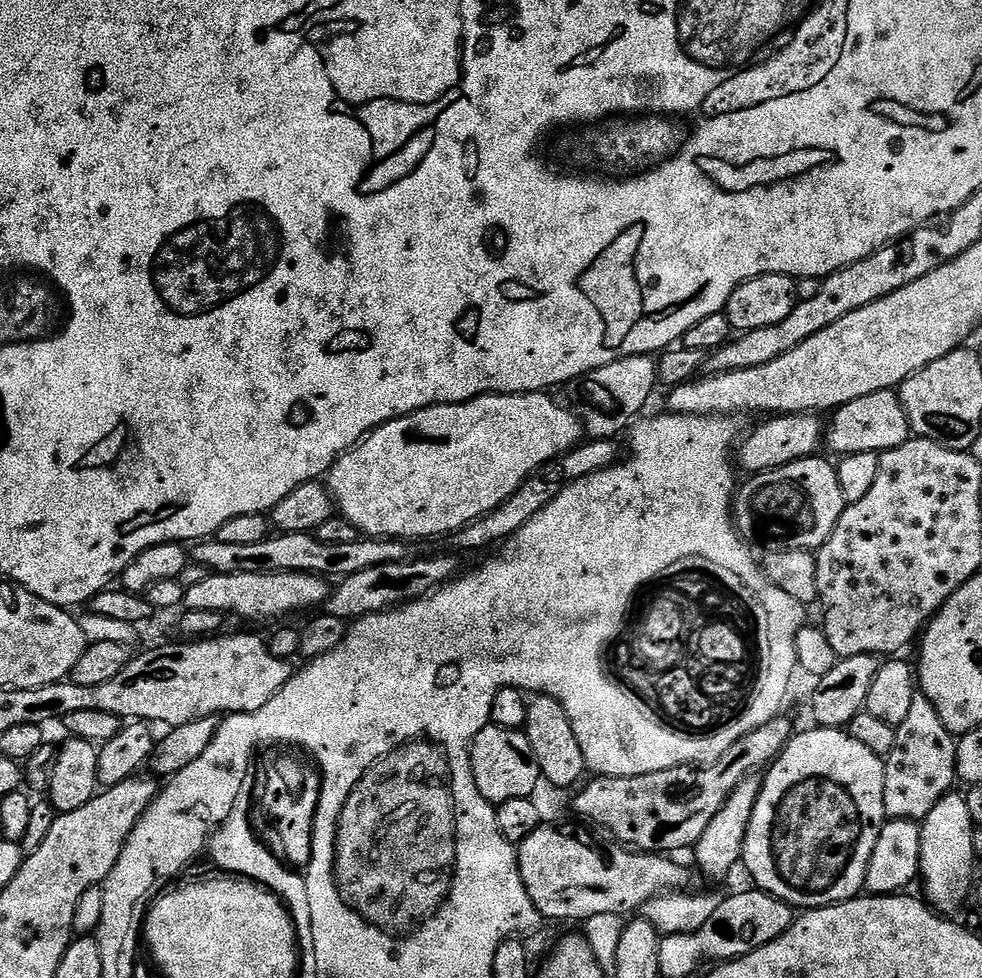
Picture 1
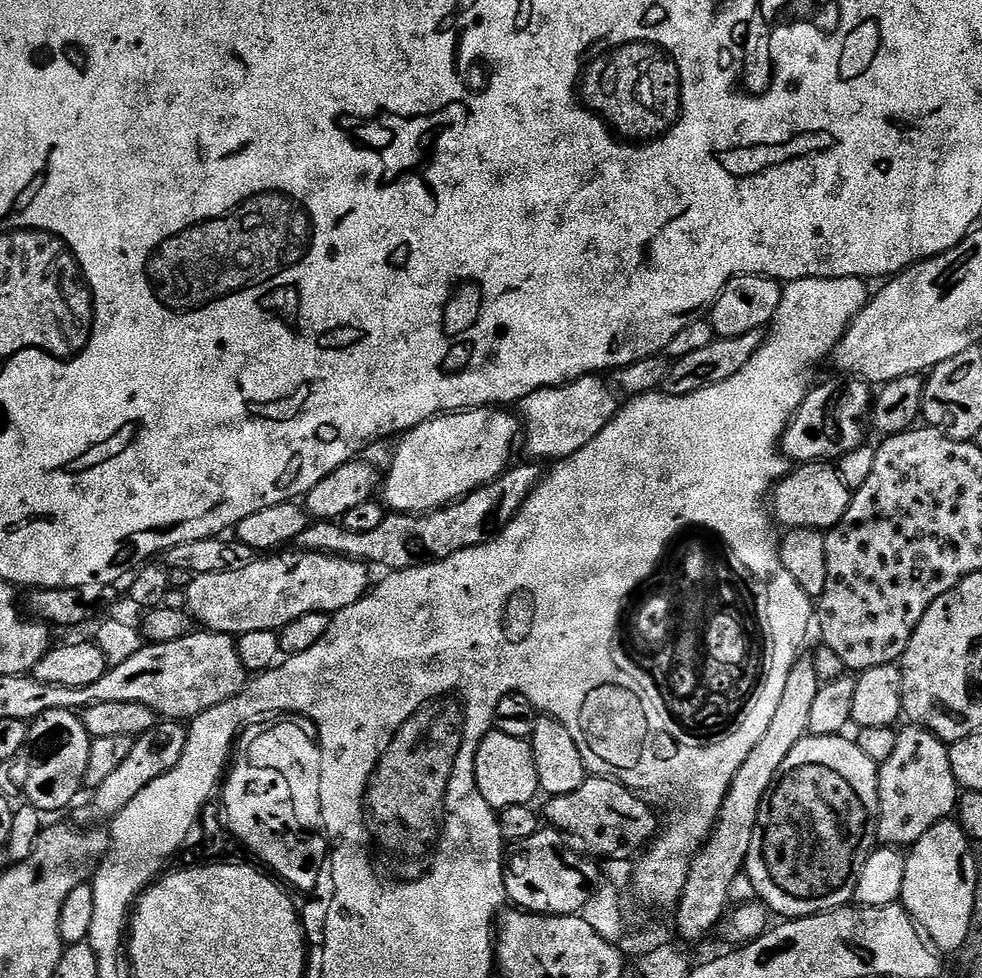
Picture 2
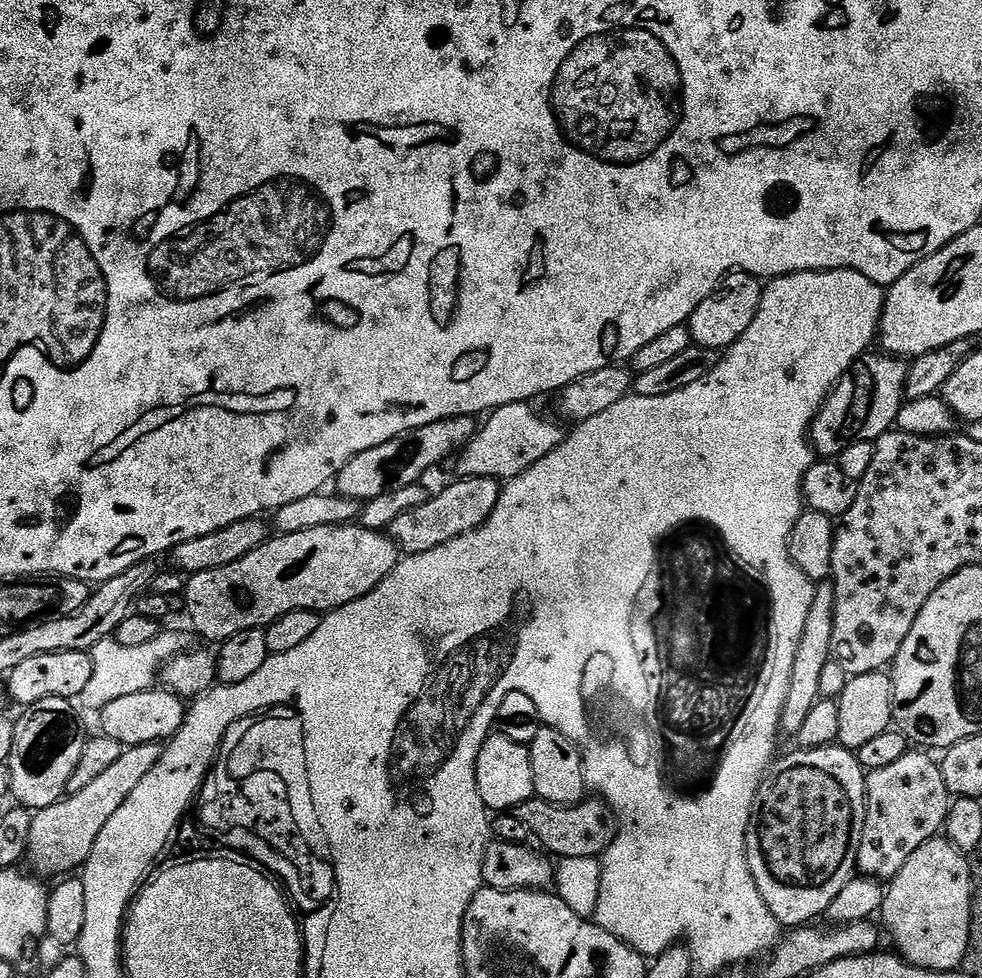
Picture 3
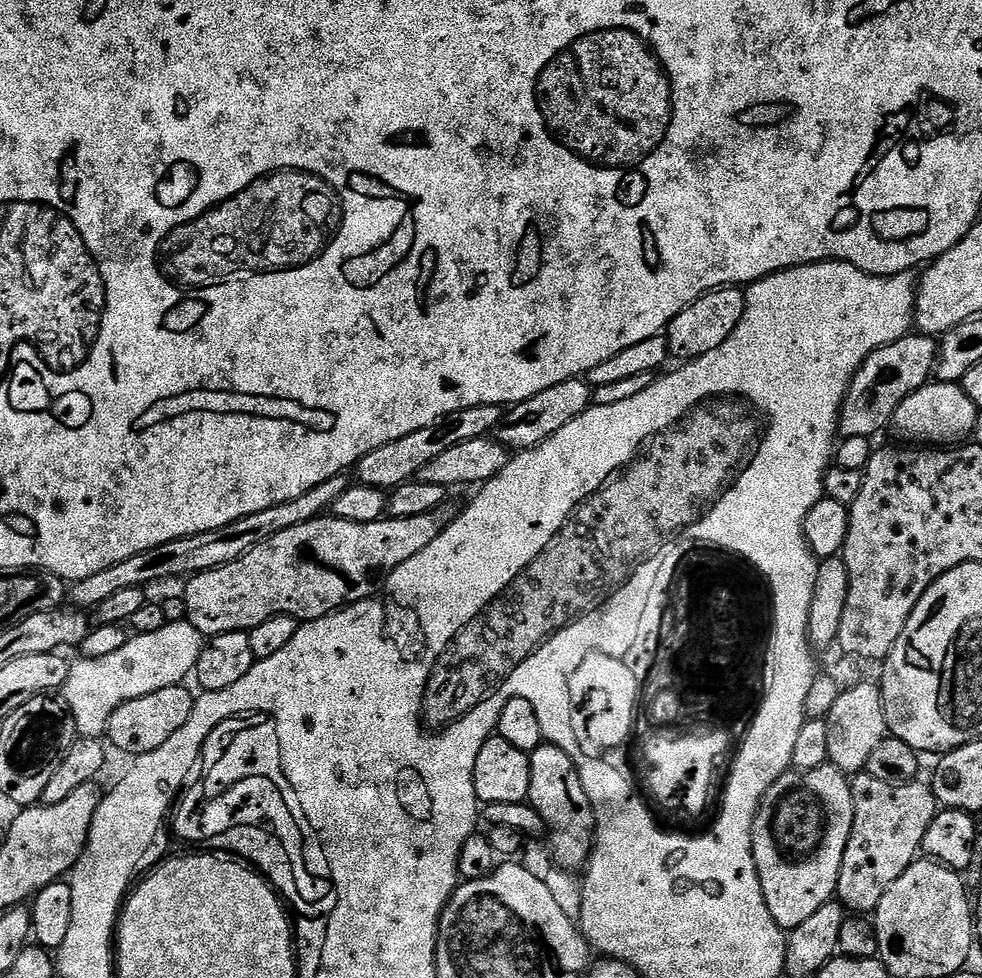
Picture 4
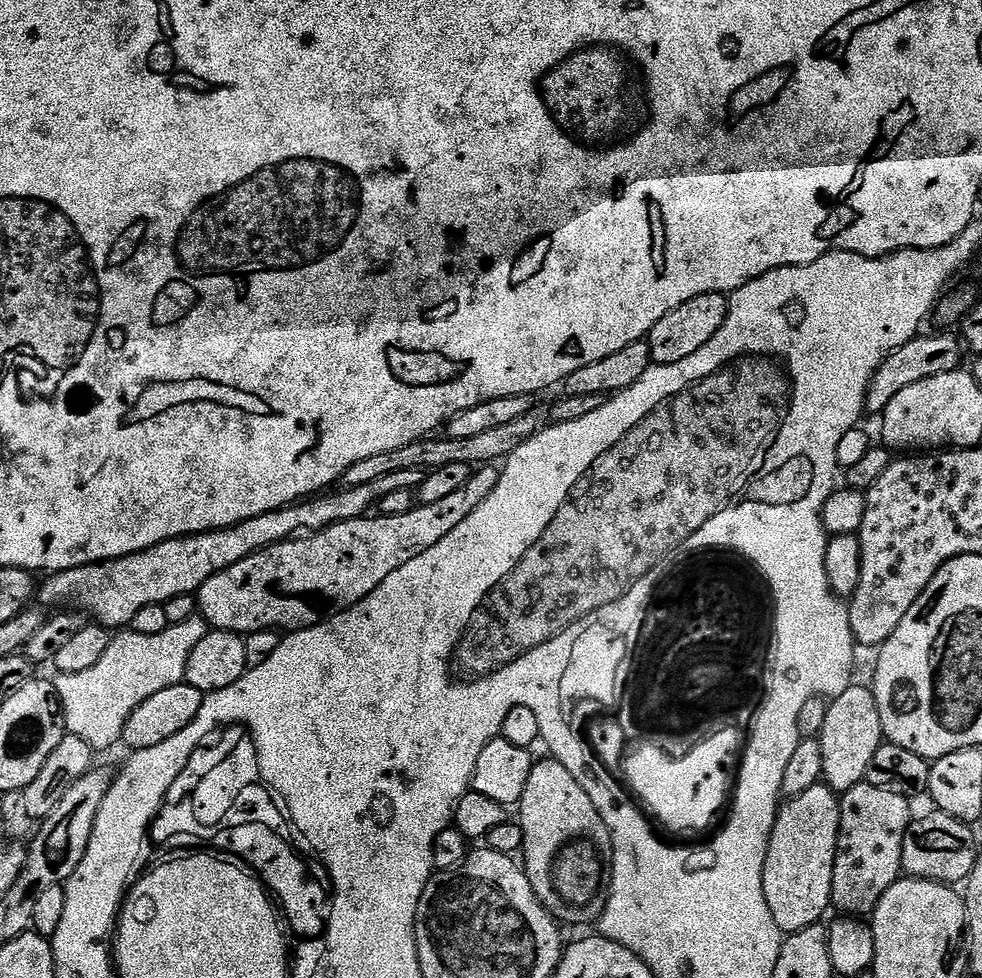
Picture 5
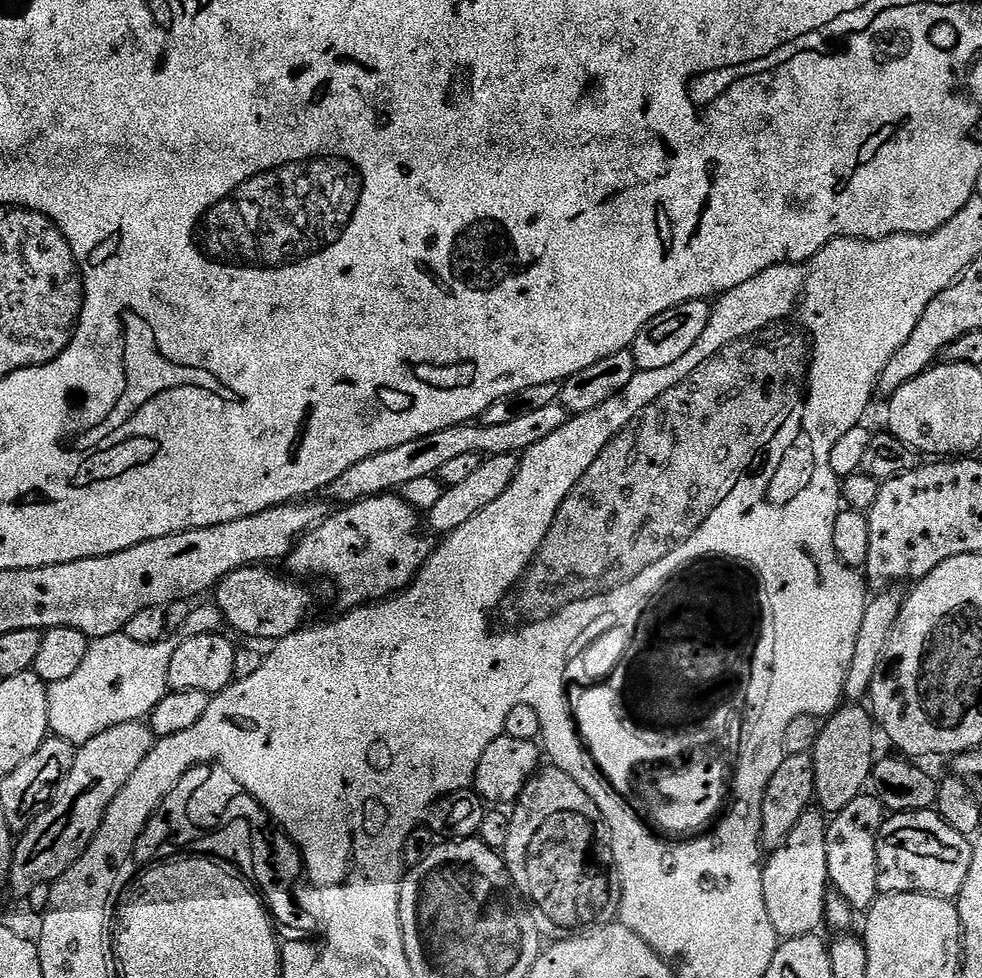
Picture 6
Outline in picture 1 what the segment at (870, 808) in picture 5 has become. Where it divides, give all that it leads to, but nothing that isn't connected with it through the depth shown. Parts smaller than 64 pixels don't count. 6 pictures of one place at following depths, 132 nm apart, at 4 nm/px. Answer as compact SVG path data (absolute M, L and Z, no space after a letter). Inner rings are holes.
M917 694L906 714L906 722L896 729L894 750L884 760L884 811L894 820L923 821L934 806L957 783L957 737L944 725L938 710L923 694Z

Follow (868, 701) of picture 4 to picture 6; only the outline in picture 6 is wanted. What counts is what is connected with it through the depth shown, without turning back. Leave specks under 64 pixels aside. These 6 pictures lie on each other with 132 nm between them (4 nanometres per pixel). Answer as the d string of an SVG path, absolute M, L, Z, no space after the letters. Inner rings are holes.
M841 706L827 717L823 721L818 742L810 753L814 762L814 800L828 814L835 814L850 806L850 802L854 802L854 798L861 796L868 788L868 776L872 773L874 763L874 720L867 707L860 707L864 706Z

